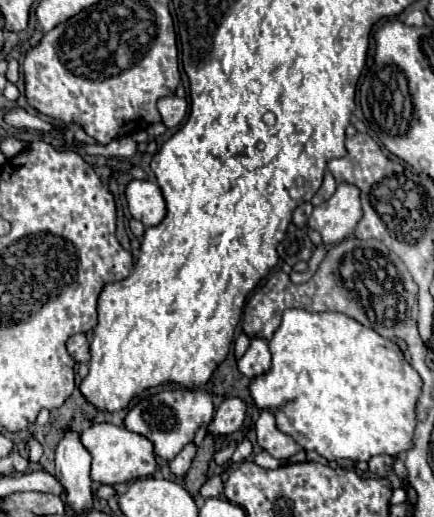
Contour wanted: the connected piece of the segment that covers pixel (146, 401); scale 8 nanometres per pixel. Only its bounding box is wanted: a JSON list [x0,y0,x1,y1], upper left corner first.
[123,389,213,461]

